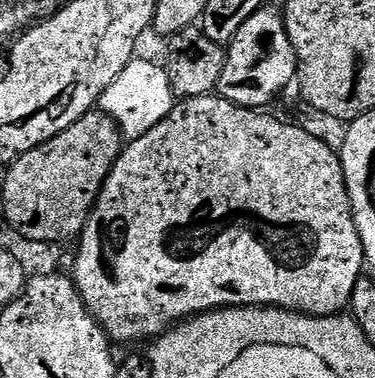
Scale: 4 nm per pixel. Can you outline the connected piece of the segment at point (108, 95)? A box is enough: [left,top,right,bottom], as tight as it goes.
[98,58,177,141]

